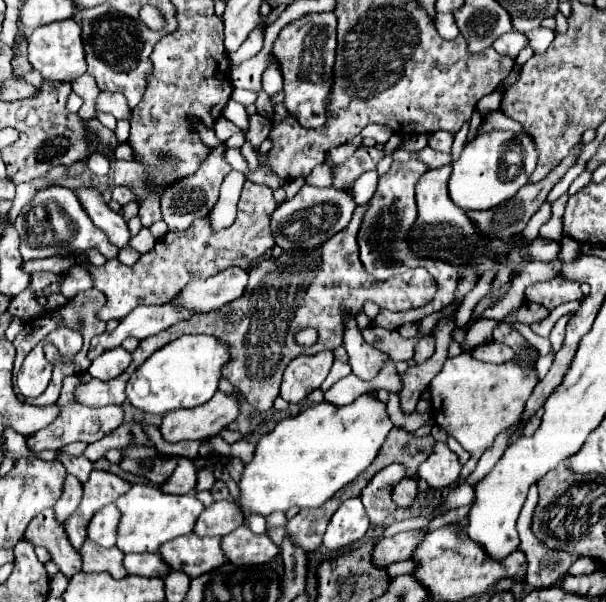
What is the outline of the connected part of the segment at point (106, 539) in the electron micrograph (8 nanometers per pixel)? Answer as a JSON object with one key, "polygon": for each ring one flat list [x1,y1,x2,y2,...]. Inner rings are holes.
{"polygon":[[114,504,104,506,98,510,88,524,88,538,104,548,116,546,116,530,120,524,120,510,116,510]]}

